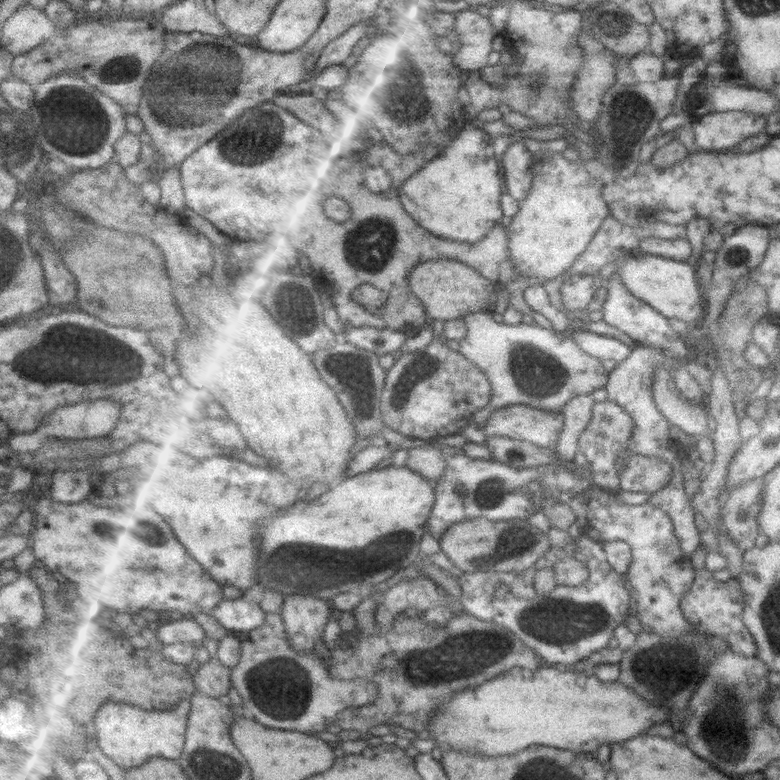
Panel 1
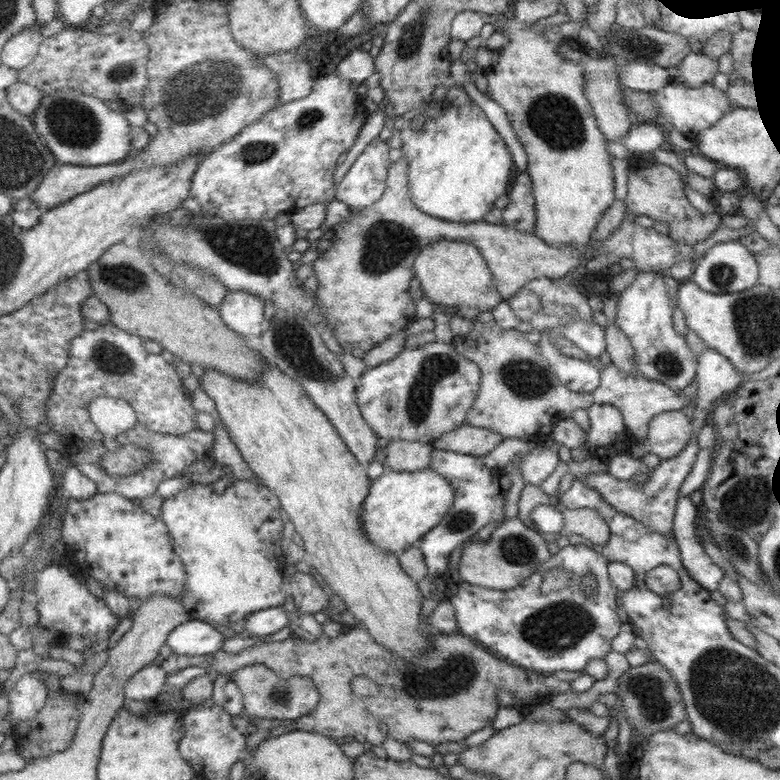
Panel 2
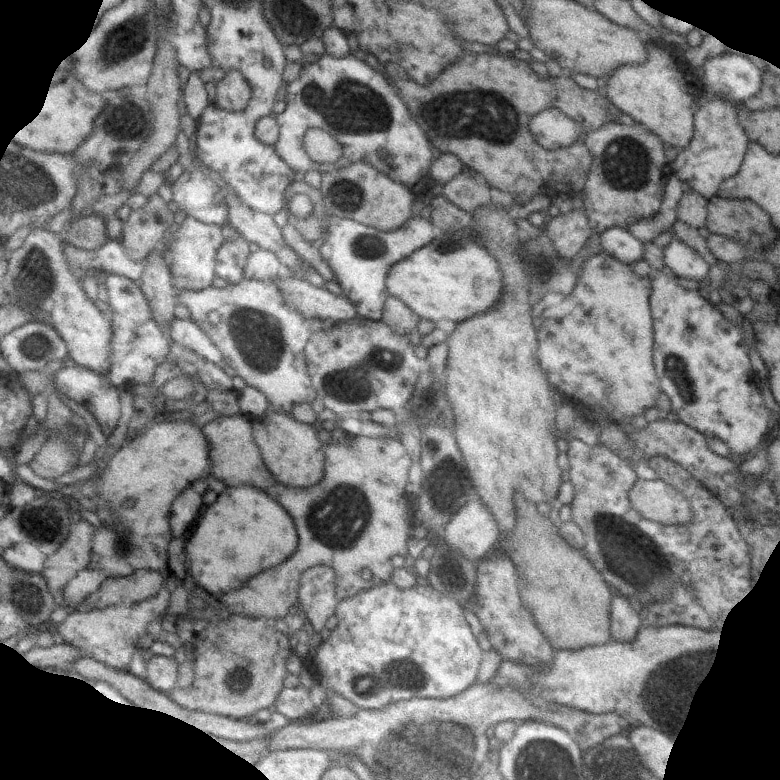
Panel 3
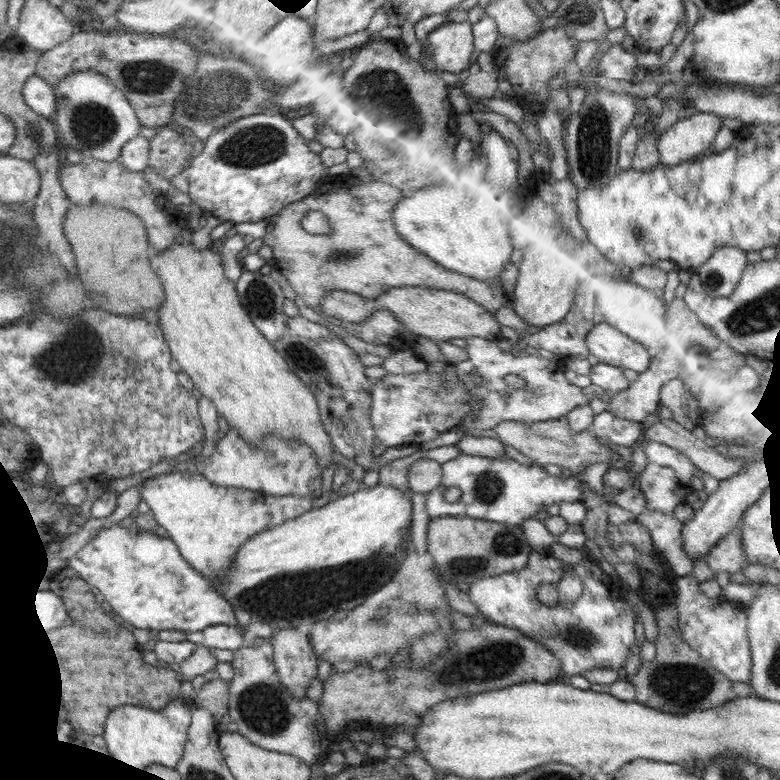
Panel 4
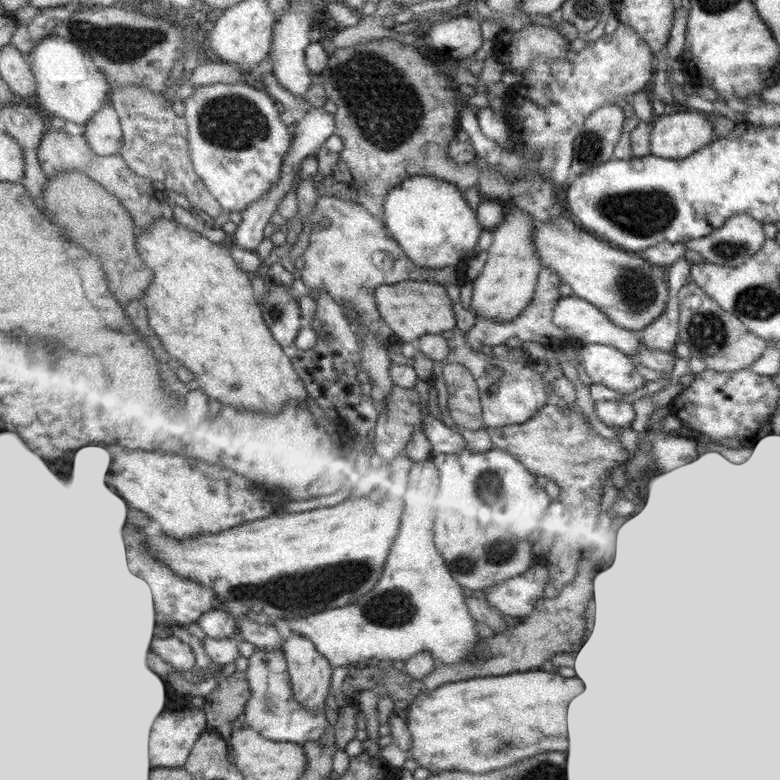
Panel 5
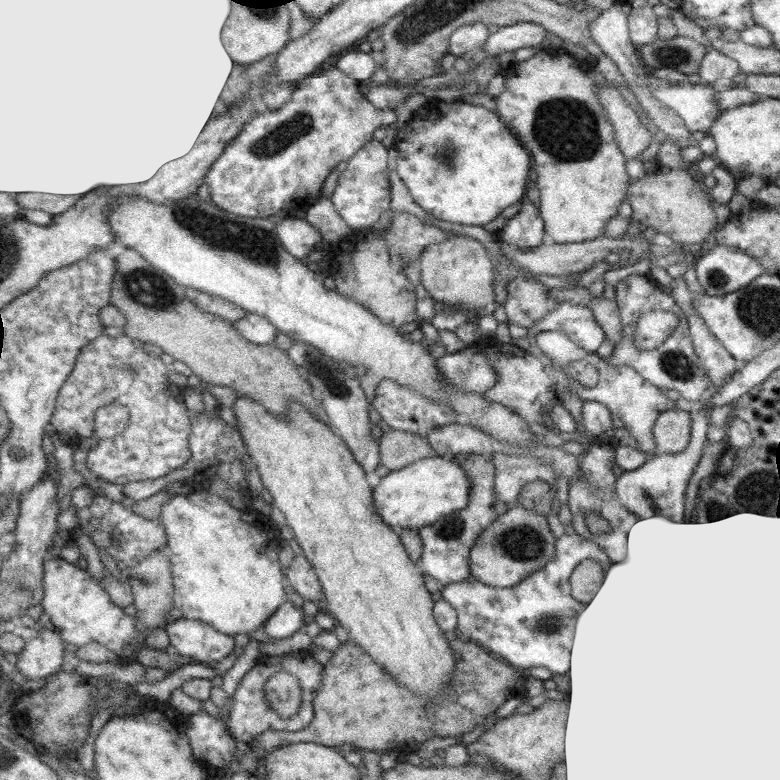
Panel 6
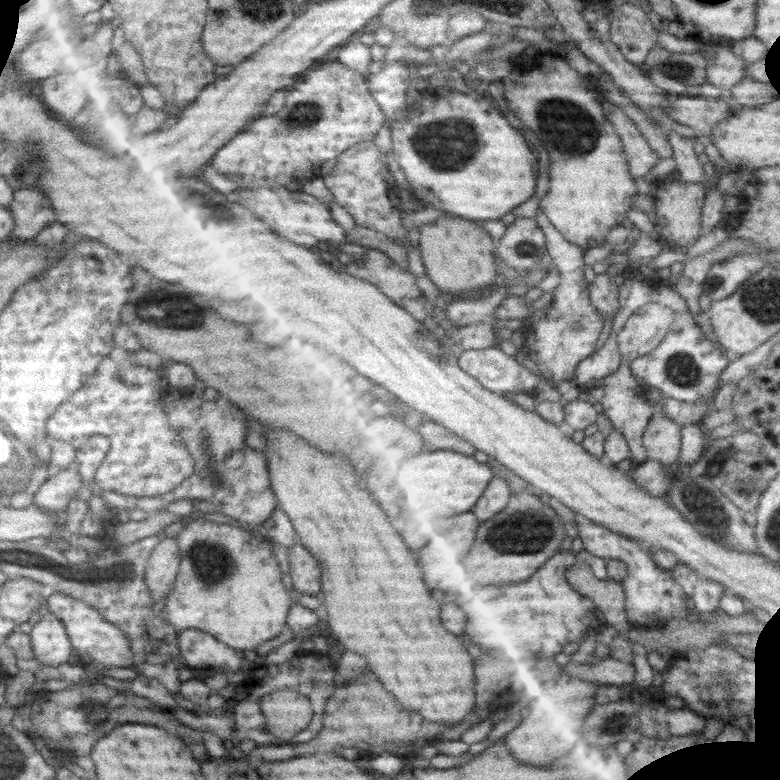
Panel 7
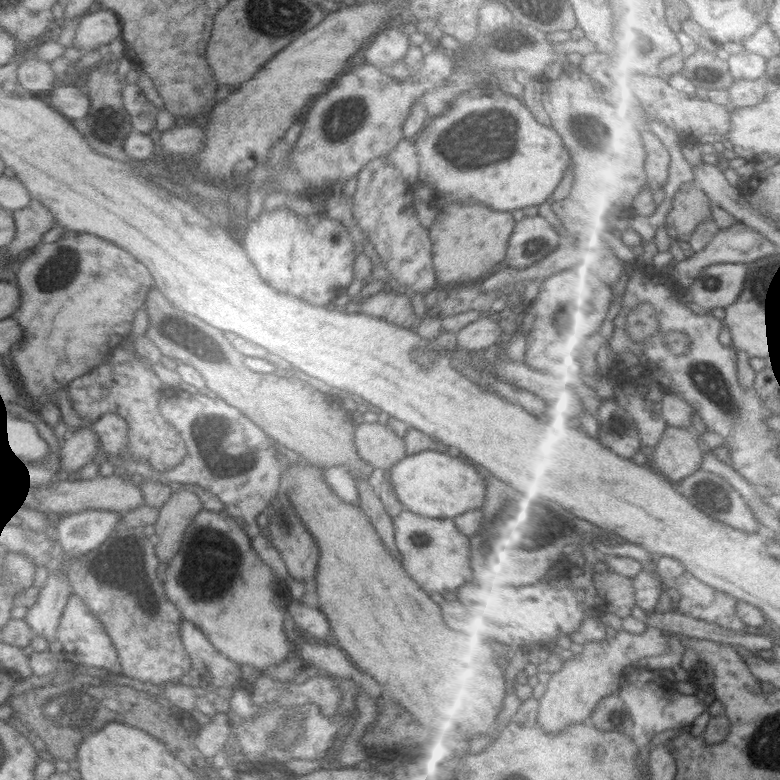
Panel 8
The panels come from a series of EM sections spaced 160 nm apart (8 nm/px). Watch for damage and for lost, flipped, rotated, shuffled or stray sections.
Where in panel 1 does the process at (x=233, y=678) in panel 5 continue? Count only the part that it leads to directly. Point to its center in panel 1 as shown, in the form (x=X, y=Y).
(x=213, y=678)

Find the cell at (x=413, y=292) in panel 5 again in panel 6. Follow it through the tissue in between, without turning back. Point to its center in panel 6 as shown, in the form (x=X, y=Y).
(x=457, y=272)

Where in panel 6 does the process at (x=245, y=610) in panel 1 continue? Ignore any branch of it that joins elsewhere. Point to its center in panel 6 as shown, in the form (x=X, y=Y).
(x=288, y=620)

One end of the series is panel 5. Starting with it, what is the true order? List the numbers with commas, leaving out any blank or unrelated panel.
5, 4, 1, 3, 2, 6, 7, 8

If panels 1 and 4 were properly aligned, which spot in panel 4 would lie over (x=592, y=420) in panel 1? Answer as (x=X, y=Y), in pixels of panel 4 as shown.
(x=587, y=435)

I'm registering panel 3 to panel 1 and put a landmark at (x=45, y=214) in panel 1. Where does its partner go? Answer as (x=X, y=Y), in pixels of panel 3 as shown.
(x=612, y=707)

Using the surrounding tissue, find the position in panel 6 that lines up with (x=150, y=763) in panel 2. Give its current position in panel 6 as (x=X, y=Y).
(x=149, y=754)

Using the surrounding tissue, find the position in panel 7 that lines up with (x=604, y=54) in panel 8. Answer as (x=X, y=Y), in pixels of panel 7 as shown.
(x=586, y=43)

